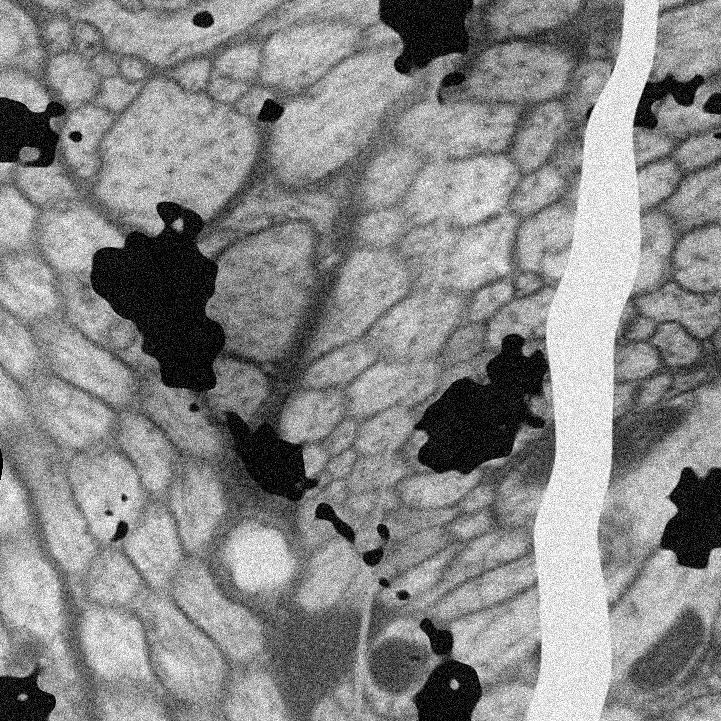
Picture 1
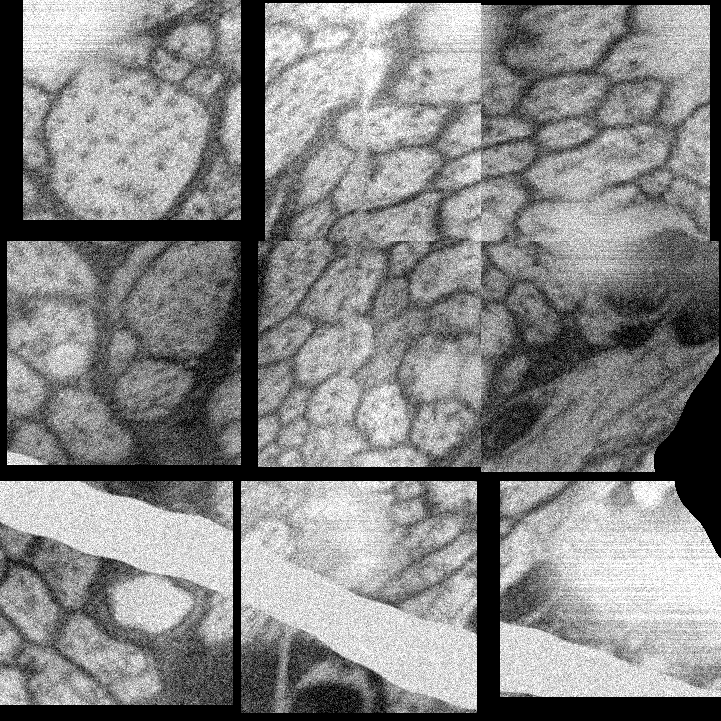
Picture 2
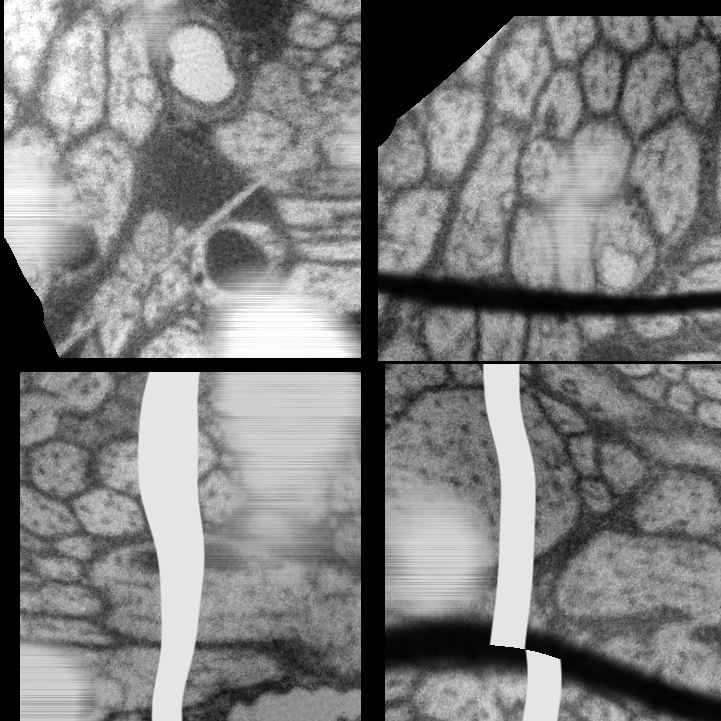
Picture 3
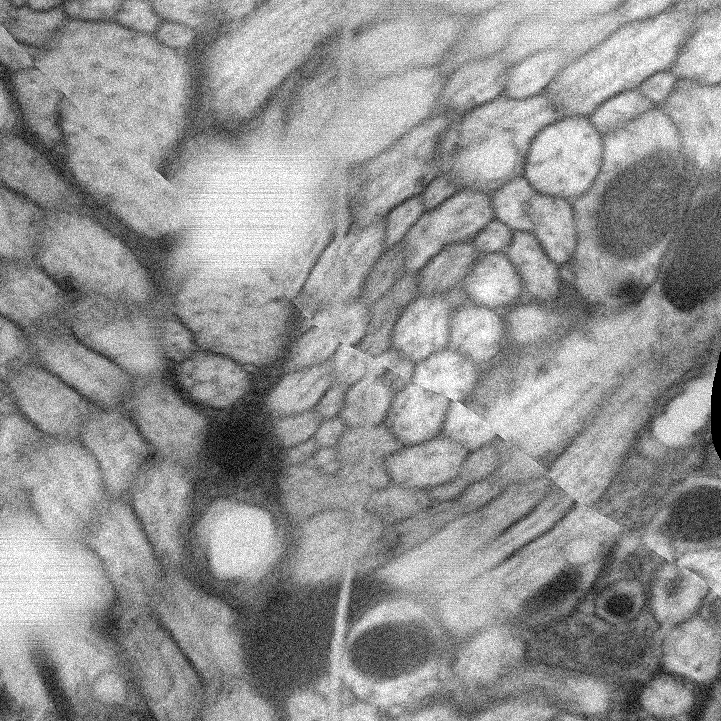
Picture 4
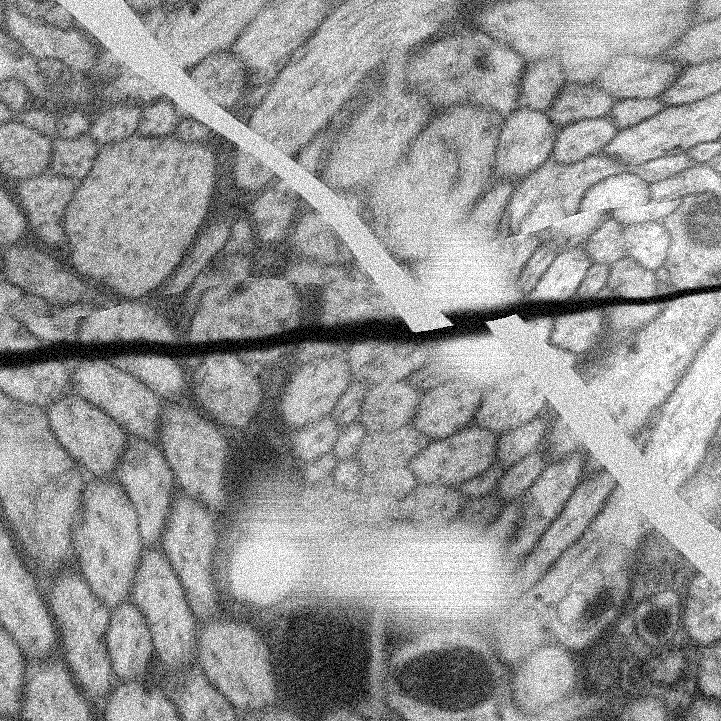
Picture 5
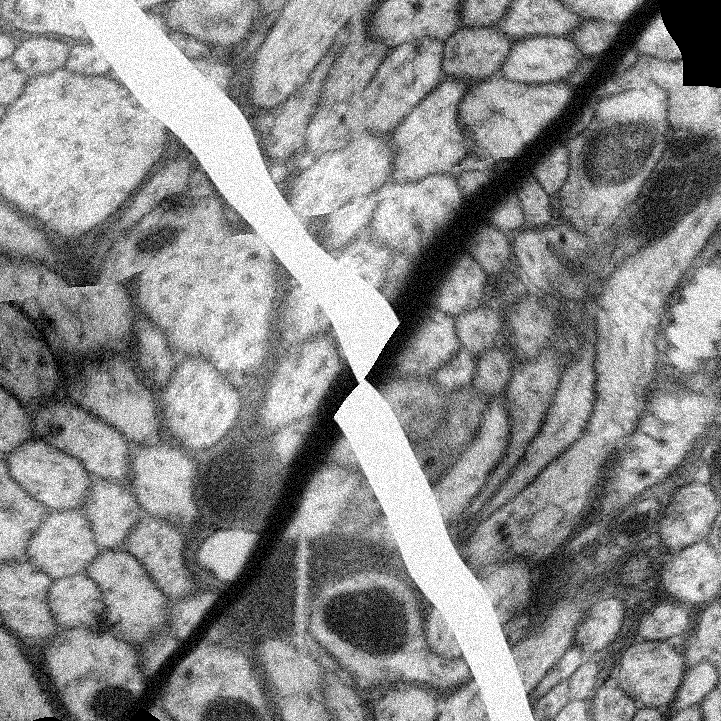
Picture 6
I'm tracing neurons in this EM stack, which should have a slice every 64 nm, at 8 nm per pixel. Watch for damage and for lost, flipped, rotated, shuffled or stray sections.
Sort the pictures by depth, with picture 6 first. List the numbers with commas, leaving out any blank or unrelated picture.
6, 5, 4, 3, 2, 1

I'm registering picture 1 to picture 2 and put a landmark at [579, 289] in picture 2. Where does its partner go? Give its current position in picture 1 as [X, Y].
[720, 317]

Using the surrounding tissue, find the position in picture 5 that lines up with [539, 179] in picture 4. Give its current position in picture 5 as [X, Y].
[626, 216]

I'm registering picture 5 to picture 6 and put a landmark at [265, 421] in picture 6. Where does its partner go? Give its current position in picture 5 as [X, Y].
[290, 411]

